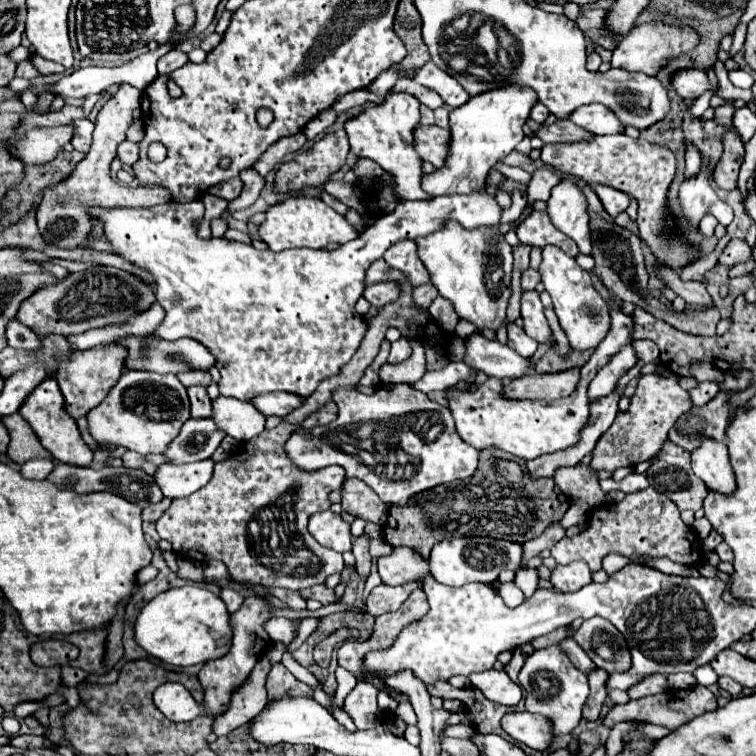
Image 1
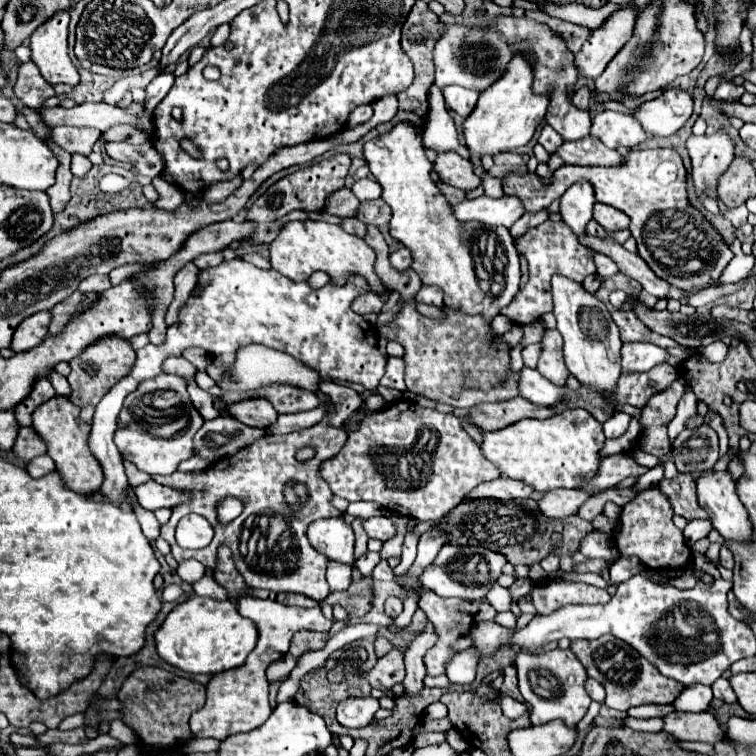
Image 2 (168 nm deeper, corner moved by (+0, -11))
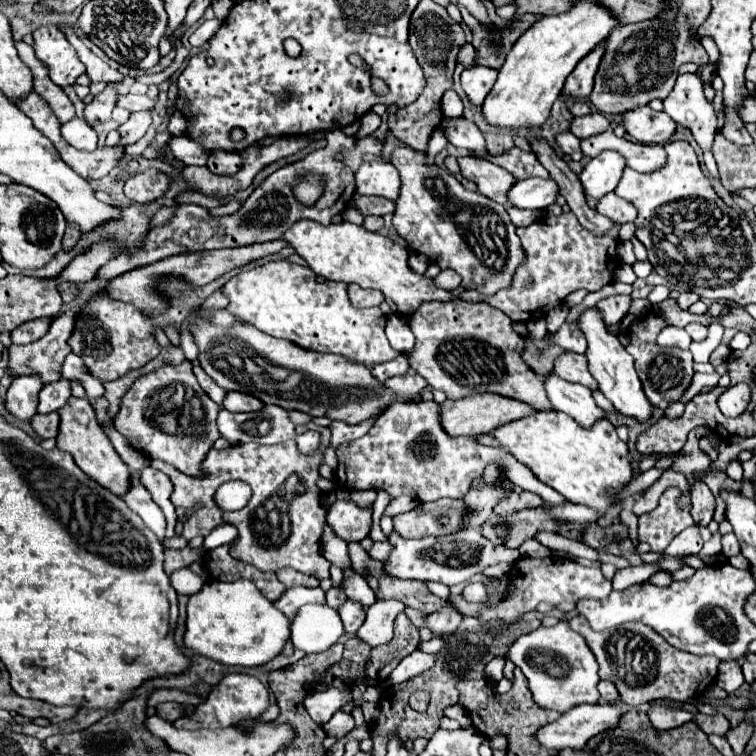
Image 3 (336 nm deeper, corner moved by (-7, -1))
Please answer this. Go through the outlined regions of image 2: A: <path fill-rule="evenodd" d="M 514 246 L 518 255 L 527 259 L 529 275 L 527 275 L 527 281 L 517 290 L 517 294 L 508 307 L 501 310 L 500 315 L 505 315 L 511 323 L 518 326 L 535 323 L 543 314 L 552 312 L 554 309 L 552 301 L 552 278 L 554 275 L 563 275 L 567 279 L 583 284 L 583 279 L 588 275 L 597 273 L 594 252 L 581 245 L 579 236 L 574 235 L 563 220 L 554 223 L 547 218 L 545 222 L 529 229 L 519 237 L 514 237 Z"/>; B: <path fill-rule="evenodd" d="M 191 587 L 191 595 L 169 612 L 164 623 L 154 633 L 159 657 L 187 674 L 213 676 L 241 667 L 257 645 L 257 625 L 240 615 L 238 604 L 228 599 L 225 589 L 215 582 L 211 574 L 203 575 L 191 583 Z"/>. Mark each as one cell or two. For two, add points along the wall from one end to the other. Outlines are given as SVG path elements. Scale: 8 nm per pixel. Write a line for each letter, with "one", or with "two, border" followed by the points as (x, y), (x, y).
A: one
B: two, border (191, 593), (209, 596), (227, 599)

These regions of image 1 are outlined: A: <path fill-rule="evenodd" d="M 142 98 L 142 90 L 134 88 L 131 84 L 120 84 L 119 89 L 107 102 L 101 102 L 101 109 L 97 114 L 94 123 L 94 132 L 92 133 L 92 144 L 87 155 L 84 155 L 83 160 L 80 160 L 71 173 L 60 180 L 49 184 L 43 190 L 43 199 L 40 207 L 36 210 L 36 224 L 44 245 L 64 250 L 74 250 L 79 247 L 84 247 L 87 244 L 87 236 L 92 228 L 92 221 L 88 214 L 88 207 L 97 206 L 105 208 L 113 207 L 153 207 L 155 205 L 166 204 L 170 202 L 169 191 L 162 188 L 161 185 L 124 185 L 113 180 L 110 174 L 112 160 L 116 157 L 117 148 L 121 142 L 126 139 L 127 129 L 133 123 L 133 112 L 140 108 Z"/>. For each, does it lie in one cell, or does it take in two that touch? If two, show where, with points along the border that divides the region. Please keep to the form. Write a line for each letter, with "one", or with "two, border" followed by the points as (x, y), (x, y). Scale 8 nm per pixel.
A: one

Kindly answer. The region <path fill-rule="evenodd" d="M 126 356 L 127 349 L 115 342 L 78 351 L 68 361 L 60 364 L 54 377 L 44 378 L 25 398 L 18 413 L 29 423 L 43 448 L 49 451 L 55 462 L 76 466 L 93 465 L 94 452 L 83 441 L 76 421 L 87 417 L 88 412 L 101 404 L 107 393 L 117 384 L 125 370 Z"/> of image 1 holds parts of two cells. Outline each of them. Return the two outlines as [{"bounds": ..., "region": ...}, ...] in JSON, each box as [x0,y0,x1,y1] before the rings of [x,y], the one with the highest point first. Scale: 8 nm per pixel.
[{"bounds":[54,342,126,421],"region":[[[109,342],[106,345],[97,345],[88,350],[78,351],[68,361],[60,364],[54,377],[63,393],[66,412],[73,417],[73,420],[78,421],[87,417],[91,409],[101,404],[107,393],[117,384],[122,371],[125,370],[126,356],[126,348],[115,342]]]},{"bounds":[18,377,94,466],"region":[[[55,377],[44,378],[25,398],[24,404],[19,408],[18,413],[29,423],[43,448],[49,451],[55,462],[61,461],[61,463],[76,466],[93,465],[94,452],[83,441],[76,421],[66,412],[64,396],[55,381]]]}]

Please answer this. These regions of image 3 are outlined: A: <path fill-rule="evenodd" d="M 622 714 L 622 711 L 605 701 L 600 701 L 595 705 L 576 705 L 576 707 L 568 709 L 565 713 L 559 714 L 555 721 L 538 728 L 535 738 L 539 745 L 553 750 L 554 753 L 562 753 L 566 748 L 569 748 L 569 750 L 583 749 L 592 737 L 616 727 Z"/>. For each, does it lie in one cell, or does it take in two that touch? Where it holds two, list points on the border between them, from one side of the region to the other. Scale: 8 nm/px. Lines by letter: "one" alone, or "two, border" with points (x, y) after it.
A: one

